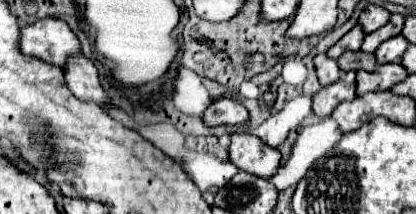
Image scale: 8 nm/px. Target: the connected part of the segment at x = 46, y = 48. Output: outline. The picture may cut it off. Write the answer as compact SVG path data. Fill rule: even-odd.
M44 18L22 28L20 50L26 56L40 58L48 64L64 68L68 58L82 52L78 36L60 18Z

